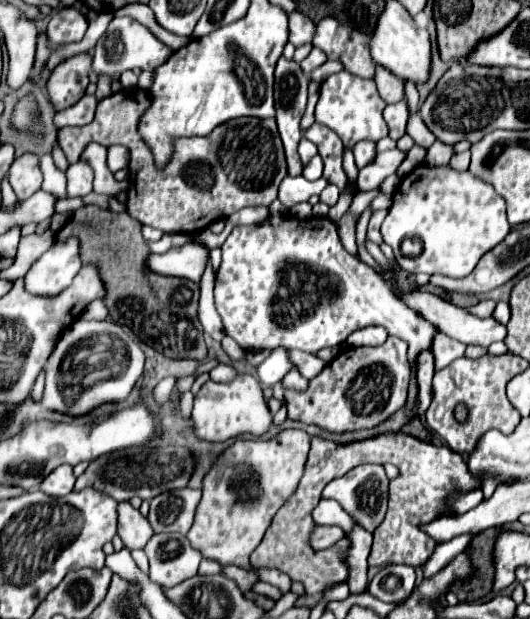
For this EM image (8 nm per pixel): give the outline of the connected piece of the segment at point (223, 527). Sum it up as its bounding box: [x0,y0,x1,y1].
[188,429,310,569]

